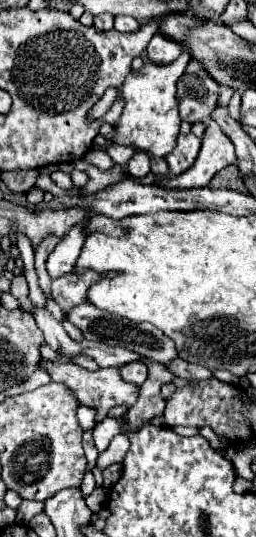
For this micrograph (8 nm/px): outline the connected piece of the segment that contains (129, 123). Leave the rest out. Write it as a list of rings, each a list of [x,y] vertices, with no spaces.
[[[182,50],[178,60],[170,62],[170,66],[158,66],[154,62],[146,62],[140,70],[132,70],[132,74],[126,76],[126,82],[118,88],[108,88],[104,96],[100,98],[98,106],[90,110],[92,118],[104,116],[106,110],[114,104],[118,94],[124,100],[124,110],[120,120],[114,124],[114,144],[122,146],[140,146],[138,150],[144,150],[152,156],[166,156],[174,148],[176,136],[180,132],[180,116],[178,116],[178,100],[176,100],[176,80],[184,74],[186,64],[190,62],[190,54]]]

